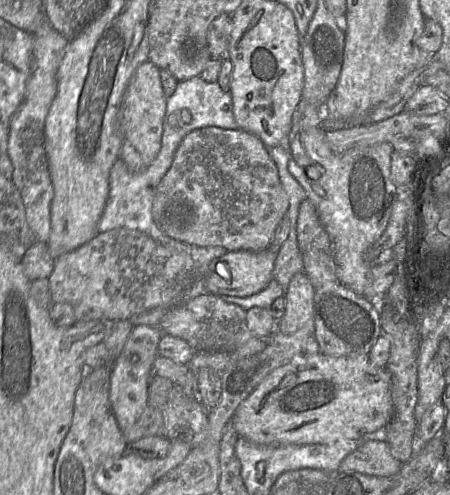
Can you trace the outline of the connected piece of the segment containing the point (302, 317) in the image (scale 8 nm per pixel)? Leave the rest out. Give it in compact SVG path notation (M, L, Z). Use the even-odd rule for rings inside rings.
M304 272L295 274L285 291L285 313L277 322L276 330L287 335L314 335L314 294L315 288L308 276Z

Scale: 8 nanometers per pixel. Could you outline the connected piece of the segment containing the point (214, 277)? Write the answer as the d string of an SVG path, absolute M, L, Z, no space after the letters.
M270 246L262 251L232 251L212 260L204 275L207 293L217 296L249 297L268 286L274 279L273 269L278 255Z

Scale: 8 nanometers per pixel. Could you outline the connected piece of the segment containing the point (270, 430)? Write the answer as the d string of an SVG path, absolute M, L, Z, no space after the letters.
M321 354L295 357L288 364L272 371L252 392L242 401L235 410L231 423L239 437L257 445L334 445L335 443L345 443L349 440L361 441L366 434L374 433L385 428L393 415L393 403L390 390L390 374L386 368L377 368L370 362L369 355L359 355L354 357L332 357Z

